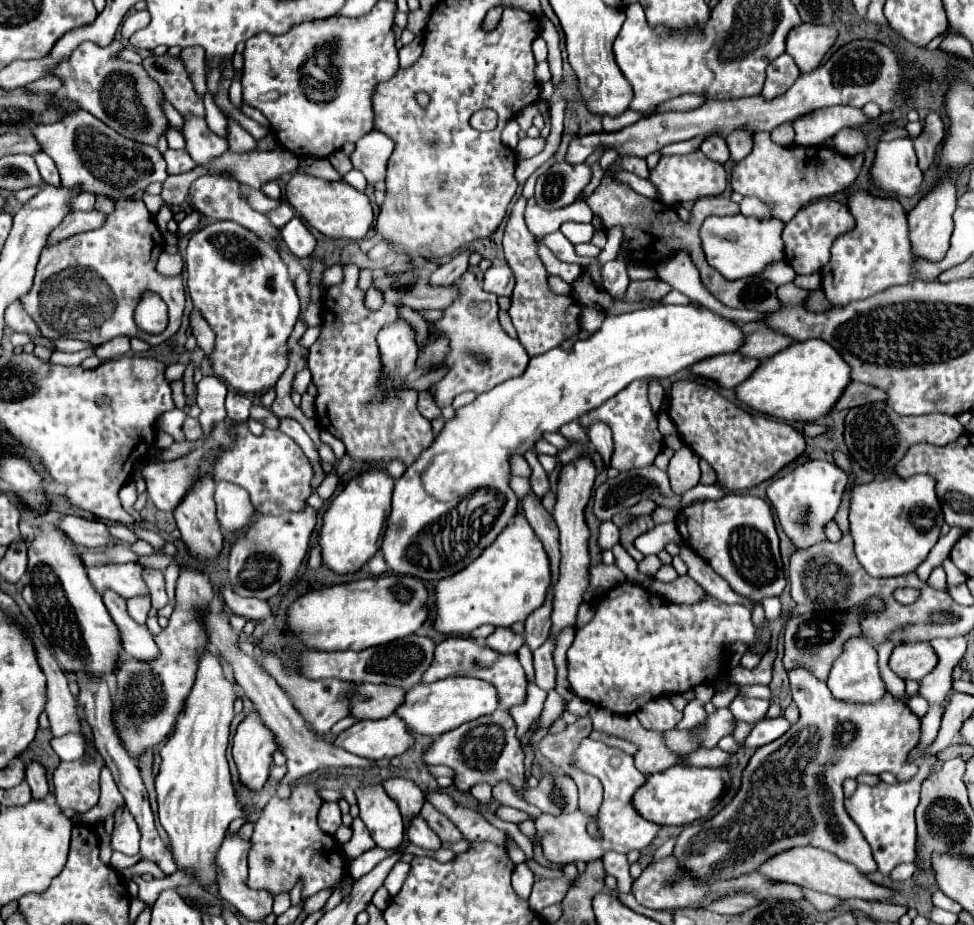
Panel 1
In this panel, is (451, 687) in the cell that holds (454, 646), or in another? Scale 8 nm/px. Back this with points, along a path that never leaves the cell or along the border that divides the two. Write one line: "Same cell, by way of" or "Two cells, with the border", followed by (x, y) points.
Two cells, with the border (422, 682), (434, 683), (439, 681), (439, 679), (446, 679), (448, 676), (482, 679), (487, 683), (491, 683), (497, 690), (500, 708)

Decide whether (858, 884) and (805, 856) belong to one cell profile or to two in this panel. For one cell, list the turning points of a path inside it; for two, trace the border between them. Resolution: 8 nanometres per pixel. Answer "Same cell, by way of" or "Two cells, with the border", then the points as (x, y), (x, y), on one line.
Same cell, by way of (819, 876)

